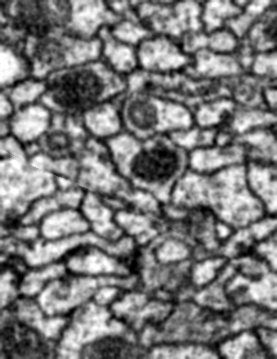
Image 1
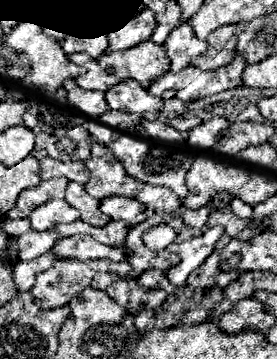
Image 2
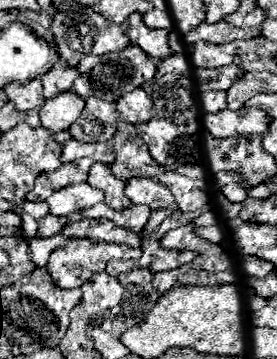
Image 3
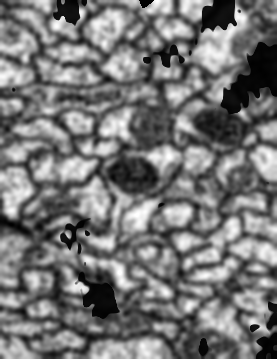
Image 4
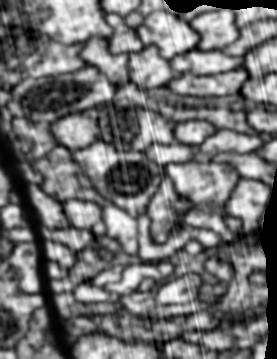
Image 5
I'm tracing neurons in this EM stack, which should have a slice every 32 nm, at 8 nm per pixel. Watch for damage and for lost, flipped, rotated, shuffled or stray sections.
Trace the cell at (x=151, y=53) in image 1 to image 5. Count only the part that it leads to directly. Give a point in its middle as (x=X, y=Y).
(x=149, y=70)

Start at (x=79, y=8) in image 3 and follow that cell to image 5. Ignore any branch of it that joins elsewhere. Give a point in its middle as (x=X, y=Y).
(x=54, y=4)

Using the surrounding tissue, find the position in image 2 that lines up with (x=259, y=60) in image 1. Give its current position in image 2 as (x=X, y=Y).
(x=249, y=70)

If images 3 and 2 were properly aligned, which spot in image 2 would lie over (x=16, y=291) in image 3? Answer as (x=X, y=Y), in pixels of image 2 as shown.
(x=3, y=318)

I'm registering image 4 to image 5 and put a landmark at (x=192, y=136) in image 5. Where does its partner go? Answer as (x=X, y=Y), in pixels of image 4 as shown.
(x=78, y=128)

